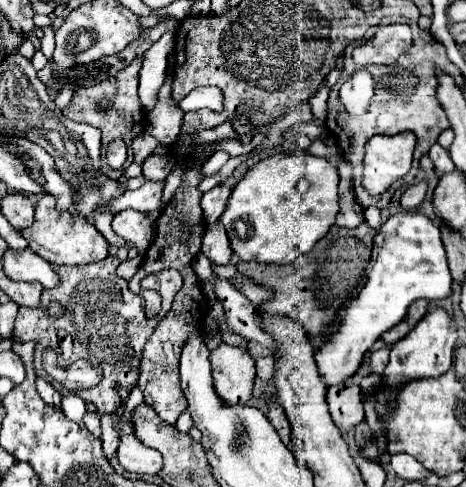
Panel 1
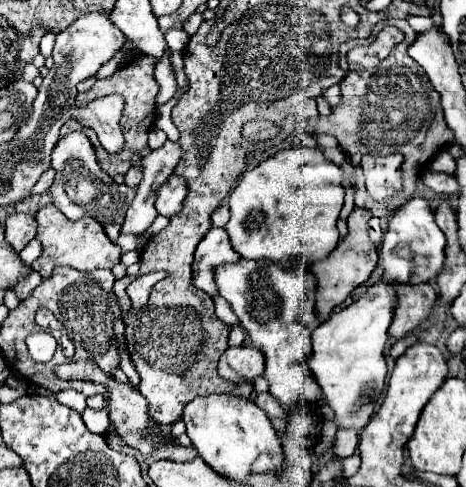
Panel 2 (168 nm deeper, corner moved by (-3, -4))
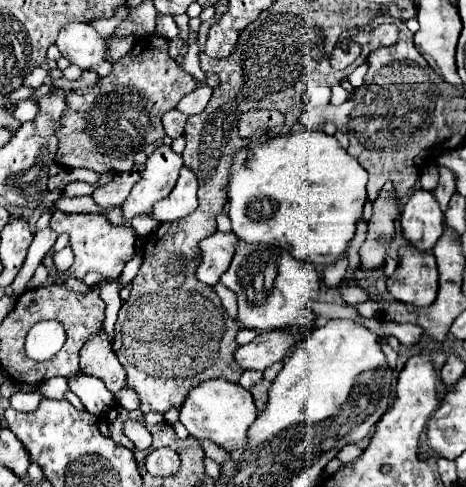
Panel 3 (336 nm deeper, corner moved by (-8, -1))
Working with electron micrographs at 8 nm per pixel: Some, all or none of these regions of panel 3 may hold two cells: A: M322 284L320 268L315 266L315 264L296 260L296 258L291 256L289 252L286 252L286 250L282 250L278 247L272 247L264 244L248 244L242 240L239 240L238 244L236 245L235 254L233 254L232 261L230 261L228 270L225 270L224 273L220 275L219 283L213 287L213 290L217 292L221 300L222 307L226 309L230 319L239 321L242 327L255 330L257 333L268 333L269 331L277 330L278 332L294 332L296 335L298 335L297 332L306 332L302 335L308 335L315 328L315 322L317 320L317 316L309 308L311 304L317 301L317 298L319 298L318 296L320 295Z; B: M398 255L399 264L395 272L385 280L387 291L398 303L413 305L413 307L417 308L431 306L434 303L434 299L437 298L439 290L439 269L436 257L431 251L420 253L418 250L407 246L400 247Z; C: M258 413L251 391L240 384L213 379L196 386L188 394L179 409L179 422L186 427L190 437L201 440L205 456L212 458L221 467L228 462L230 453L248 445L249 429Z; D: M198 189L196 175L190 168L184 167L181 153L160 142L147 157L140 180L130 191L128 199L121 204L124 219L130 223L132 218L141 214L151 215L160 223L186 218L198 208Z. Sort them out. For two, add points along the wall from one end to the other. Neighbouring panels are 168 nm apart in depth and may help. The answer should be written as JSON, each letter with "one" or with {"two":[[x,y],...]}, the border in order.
{"A":{"two":[[219,283],[221,282],[235,296],[237,319]]},"B":"one","C":{"two":[[201,441],[211,441],[228,455]]},"D":{"two":[[183,166],[179,170],[175,184],[169,193],[152,207],[151,215]]}}

